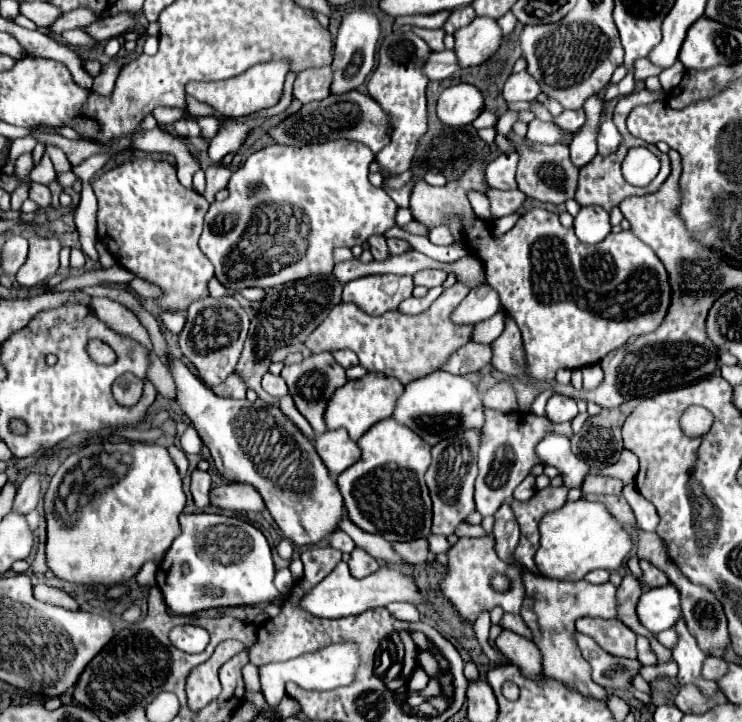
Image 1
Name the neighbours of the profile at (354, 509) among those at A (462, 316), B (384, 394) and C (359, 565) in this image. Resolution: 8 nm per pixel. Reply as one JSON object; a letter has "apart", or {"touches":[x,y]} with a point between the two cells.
{"A":"apart","B":{"touches":[373,425]},"C":"apart"}

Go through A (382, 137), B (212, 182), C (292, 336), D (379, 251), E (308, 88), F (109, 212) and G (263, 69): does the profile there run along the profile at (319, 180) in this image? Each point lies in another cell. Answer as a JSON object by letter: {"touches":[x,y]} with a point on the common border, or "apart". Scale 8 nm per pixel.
{"A":{"touches":[326,142]},"B":{"touches":[229,179]},"C":{"touches":[299,279]},"D":{"touches":[375,234]},"E":"apart","F":{"touches":[199,244]},"G":"apart"}

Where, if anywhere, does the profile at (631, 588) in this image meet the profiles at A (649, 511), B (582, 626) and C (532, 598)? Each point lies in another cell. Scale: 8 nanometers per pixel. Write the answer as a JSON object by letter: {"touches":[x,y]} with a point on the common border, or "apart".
{"A":"apart","B":{"touches":[627,626]},"C":{"touches":[618,602]}}

